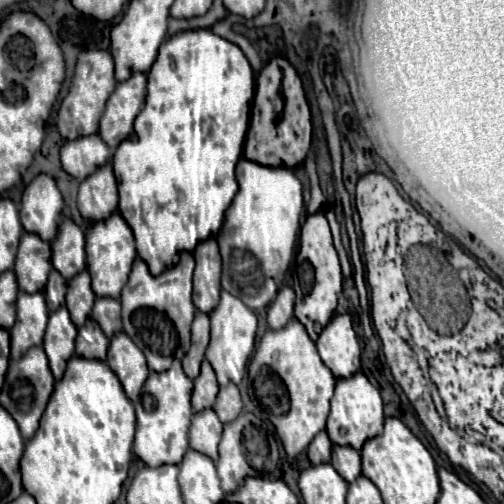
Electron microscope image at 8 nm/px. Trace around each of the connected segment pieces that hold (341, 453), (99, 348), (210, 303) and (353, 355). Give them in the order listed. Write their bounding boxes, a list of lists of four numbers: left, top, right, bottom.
[[330,446,362,482],[76,320,110,360],[194,238,222,312],[316,312,360,378]]

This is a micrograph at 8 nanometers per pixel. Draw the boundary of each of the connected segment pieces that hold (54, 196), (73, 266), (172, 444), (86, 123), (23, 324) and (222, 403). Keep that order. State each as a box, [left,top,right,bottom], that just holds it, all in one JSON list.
[[20,174,64,242],[50,218,86,280],[134,360,192,468],[56,50,116,140],[10,292,48,360],[214,384,242,422]]

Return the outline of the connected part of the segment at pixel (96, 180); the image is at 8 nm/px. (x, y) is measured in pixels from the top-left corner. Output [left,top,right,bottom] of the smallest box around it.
[78,164,118,222]

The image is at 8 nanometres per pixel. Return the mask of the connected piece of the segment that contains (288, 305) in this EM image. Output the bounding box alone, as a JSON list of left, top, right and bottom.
[268,286,294,330]

